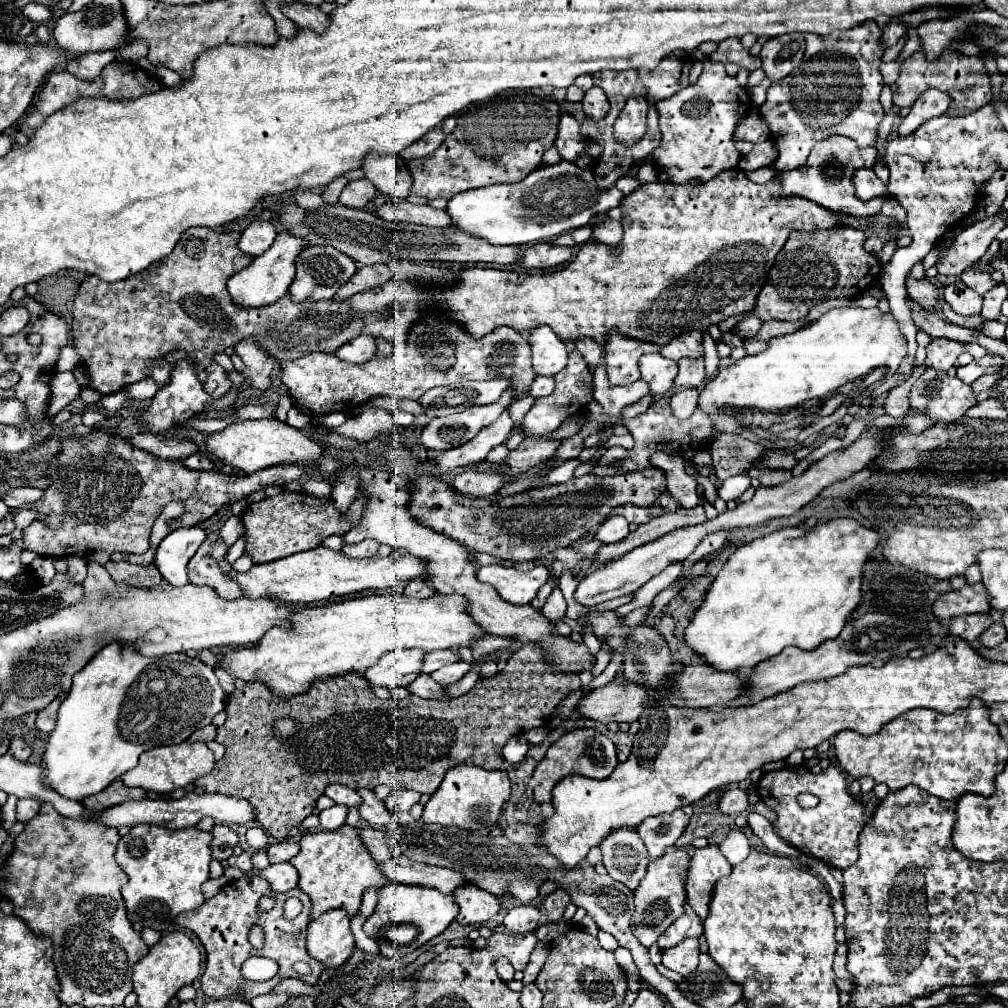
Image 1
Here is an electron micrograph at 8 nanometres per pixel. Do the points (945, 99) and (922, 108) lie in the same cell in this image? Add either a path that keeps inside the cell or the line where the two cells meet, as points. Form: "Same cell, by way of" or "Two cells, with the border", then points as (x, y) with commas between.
Same cell, by way of (941, 107)

